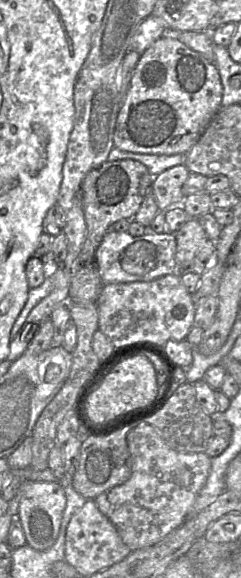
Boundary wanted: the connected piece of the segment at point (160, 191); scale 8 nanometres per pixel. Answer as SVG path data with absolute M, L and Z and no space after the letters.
M177 165L154 177L150 193L154 196L160 211L182 204L182 186L189 173L184 165Z

